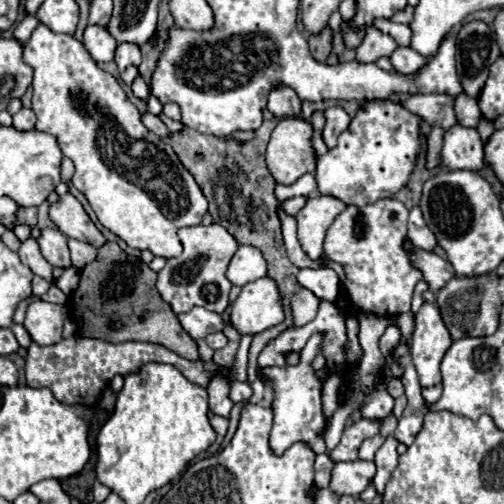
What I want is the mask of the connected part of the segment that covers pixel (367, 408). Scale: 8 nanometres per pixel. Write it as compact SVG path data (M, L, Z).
M374 389L364 397L360 405L360 415L364 419L384 419L392 413L392 407L394 407L394 399L390 397L390 393Z

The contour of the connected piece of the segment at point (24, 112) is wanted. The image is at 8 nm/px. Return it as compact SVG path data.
M22 107L22 109L14 115L14 123L12 123L12 127L18 129L18 131L30 131L30 129L34 129L34 123L36 123L36 115L34 115L34 111Z

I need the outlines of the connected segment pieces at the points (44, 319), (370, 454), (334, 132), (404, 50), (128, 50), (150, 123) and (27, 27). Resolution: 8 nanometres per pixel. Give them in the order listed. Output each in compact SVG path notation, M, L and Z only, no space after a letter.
M34 301L24 319L24 327L32 341L38 345L54 345L62 341L62 323L66 319L66 309L62 305Z
M374 435L374 437L366 439L366 441L360 445L358 459L364 459L364 461L374 461L374 453L382 447L382 443L384 443L384 437L382 437L382 435Z
M330 105L330 107L324 111L324 115L326 115L324 141L326 141L326 145L332 149L332 147L336 147L338 135L340 135L342 131L348 129L352 117L350 117L350 115L340 107L340 105Z
M398 47L388 59L400 73L414 73L416 69L420 69L420 65L424 65L424 57L410 47Z
M118 45L116 57L114 57L118 71L124 71L128 65L140 65L142 63L142 53L136 49L136 45Z
M146 113L144 117L142 117L142 121L144 121L144 125L152 131L152 133L156 133L156 135L160 135L160 137L170 137L172 133L168 131L168 127L160 121L160 117L156 117L156 115L150 115L150 113Z
M26 15L26 17L18 23L18 27L14 29L14 39L20 41L20 43L26 43L36 25L38 25L38 19L32 17L32 15Z

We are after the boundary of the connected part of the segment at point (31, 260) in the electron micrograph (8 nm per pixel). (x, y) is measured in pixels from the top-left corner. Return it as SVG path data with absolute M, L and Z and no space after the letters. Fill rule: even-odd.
M30 237L28 241L24 241L22 247L18 249L18 255L20 255L20 261L24 261L24 265L28 265L36 275L44 277L46 281L52 281L52 269L54 267L42 257L36 239Z

